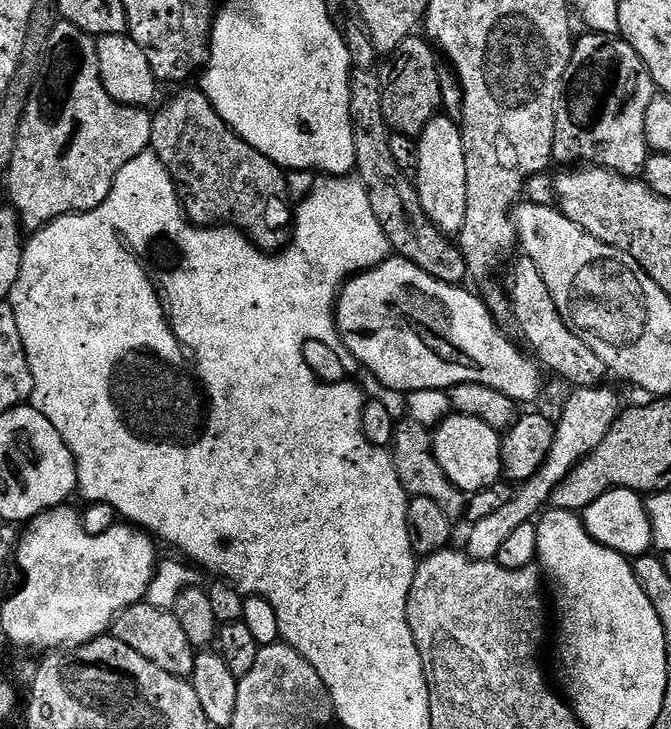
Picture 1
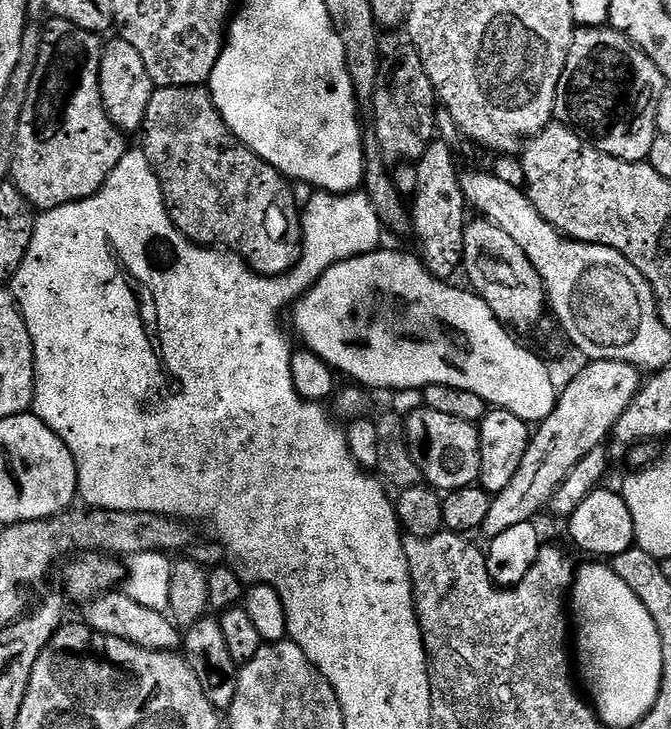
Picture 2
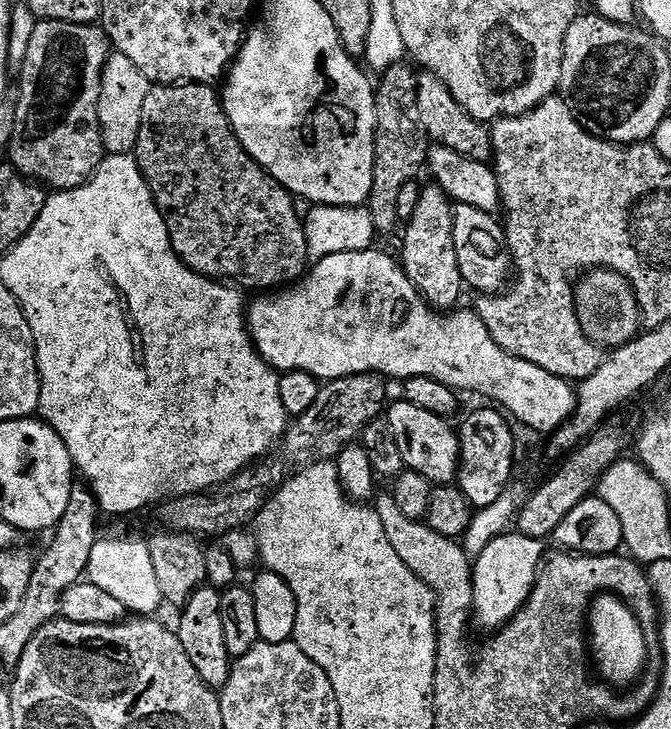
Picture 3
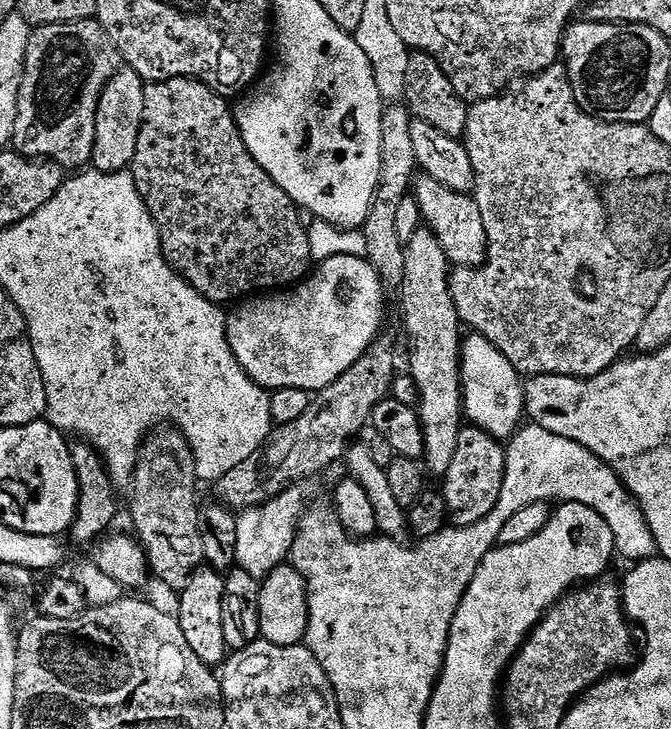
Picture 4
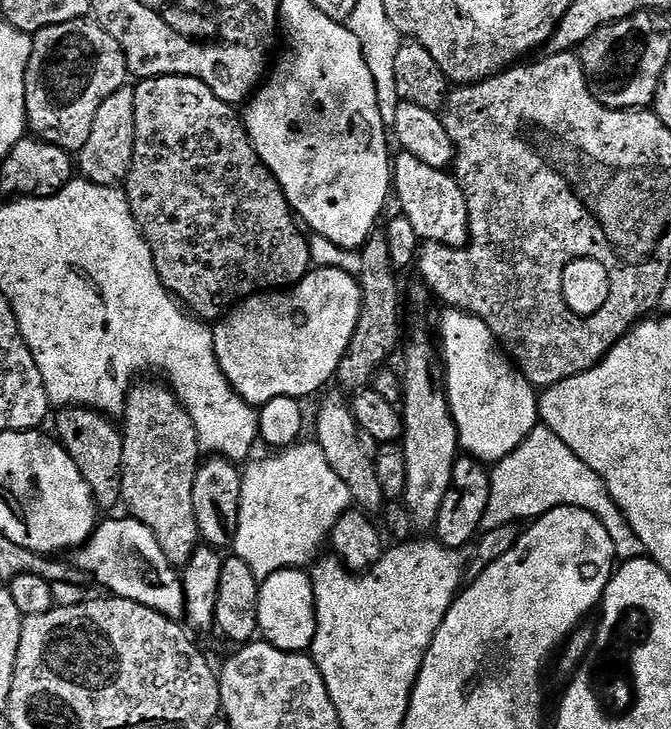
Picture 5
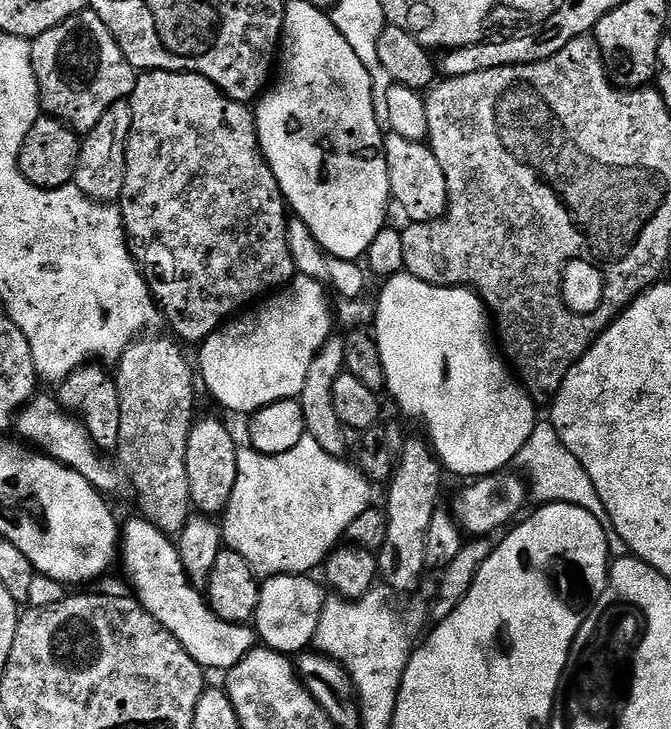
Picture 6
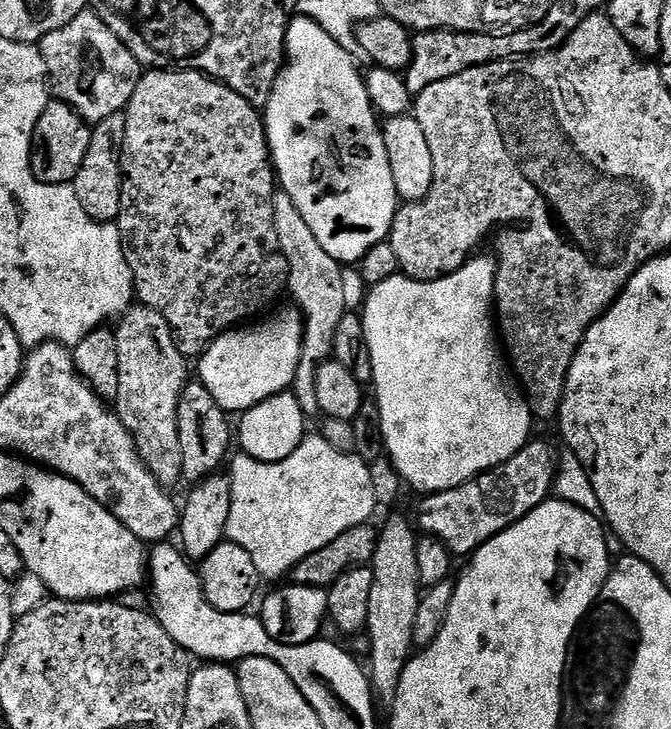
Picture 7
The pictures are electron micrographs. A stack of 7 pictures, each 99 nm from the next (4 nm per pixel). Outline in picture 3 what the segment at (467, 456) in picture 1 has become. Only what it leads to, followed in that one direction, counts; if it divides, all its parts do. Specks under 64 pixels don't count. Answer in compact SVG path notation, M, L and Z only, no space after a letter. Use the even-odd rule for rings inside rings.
M403 399L400 403L389 403L386 419L398 442L398 451L402 453L402 462L410 472L422 474L434 486L448 486L460 475L460 433L452 428L445 417L430 414L410 401Z

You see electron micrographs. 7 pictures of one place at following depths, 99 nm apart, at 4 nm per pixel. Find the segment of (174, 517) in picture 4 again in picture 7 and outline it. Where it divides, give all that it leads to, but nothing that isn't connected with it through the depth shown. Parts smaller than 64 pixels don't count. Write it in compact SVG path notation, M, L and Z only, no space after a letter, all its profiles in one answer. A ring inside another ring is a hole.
M133 306L119 317L116 333L116 349L118 350L118 390L114 397L116 416L126 426L126 430L134 438L138 454L150 474L156 476L156 481L165 486L181 483L182 442L178 442L178 402L185 384L189 383L189 361L178 350L172 337L170 326L162 314L153 308Z

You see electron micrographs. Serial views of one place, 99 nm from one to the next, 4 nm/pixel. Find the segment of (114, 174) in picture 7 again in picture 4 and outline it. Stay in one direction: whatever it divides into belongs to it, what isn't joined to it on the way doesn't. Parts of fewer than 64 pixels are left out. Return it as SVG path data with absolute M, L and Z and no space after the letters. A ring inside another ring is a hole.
M122 66L106 82L100 95L94 126L94 150L91 167L97 172L123 172L131 169L134 150L138 150L138 130L146 104L146 81L134 69Z

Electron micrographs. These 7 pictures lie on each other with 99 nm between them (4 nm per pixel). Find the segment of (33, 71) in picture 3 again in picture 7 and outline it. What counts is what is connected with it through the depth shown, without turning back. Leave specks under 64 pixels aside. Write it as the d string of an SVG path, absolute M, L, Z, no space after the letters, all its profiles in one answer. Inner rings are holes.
M91 10L78 13L66 26L46 34L38 47L46 62L51 95L66 102L89 125L123 112L138 90L142 65Z

